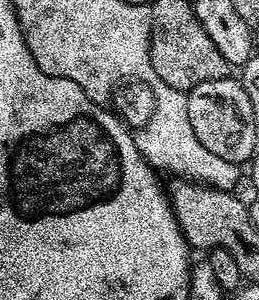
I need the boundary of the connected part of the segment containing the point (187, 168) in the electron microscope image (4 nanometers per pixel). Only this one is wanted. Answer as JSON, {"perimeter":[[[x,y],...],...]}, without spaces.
{"perimeter":[[[171,85],[157,87],[157,115],[153,115],[153,123],[149,123],[149,127],[138,127],[133,132],[136,147],[154,170],[171,171],[185,181],[204,183],[221,191],[230,190],[229,181],[238,179],[240,166],[224,161],[223,157],[200,145],[191,126],[186,97],[186,92],[173,89]]]}

